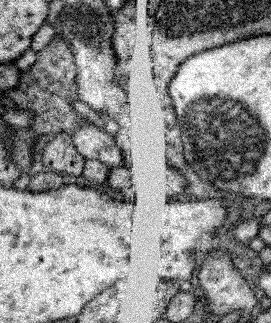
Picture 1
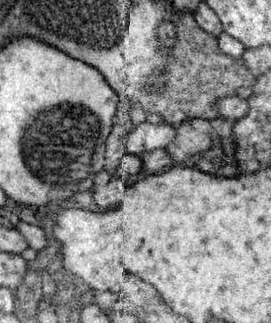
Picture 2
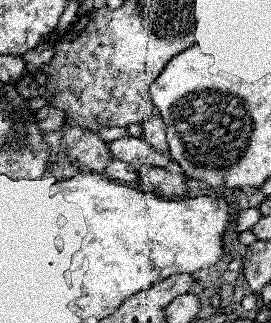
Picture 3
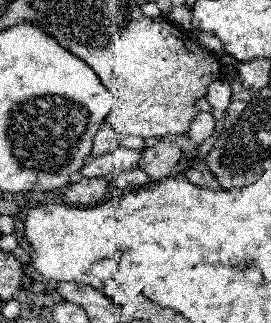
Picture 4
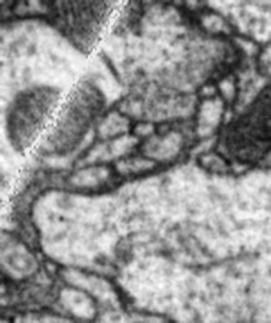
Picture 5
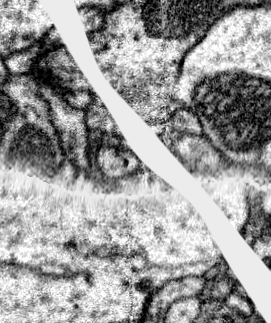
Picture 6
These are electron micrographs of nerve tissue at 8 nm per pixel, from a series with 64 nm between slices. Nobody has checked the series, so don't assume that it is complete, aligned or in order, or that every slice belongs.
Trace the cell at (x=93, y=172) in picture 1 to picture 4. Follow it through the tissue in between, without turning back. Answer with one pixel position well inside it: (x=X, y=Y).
(x=132, y=180)

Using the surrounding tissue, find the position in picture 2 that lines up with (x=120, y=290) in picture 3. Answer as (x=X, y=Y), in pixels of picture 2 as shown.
(x=150, y=279)

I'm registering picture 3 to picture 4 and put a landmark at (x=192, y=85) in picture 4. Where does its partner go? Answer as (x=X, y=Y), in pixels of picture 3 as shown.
(x=69, y=76)

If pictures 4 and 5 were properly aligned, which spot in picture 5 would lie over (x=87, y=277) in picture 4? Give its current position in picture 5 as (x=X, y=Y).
(x=100, y=263)

